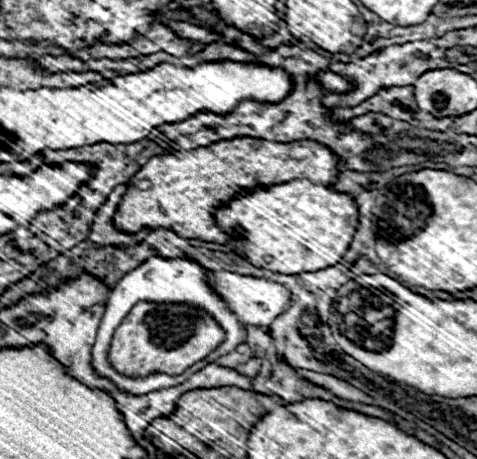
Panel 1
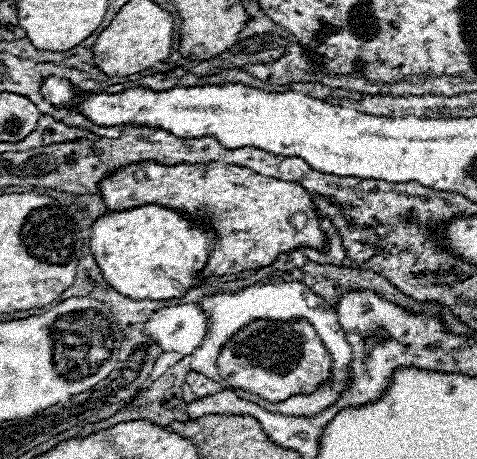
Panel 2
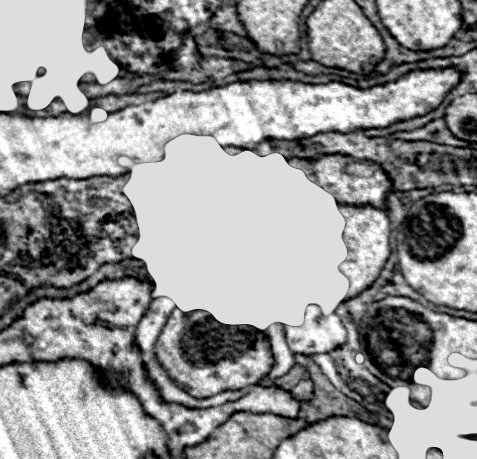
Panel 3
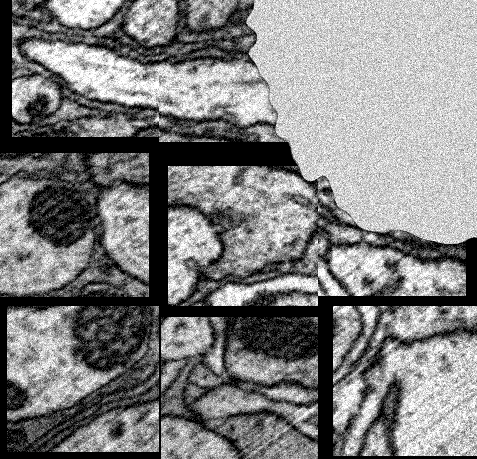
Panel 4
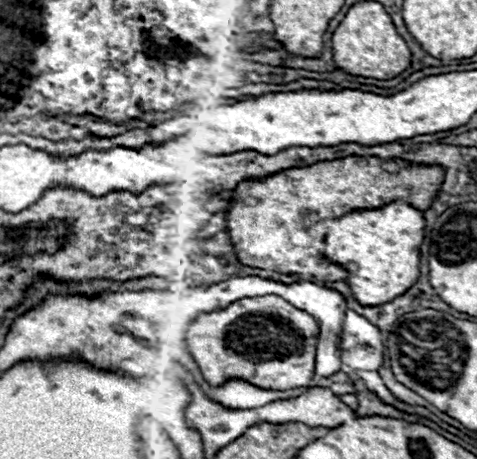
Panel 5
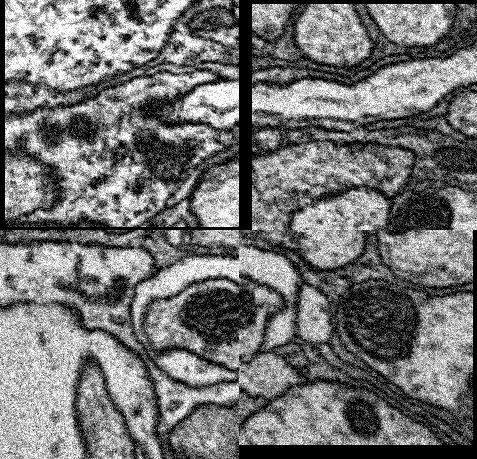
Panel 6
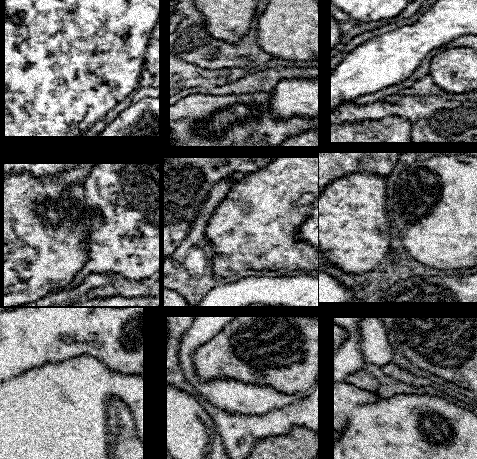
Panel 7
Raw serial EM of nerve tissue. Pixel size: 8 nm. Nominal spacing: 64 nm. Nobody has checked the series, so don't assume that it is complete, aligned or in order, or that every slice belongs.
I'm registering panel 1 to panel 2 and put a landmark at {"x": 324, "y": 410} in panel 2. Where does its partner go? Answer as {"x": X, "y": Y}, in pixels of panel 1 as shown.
{"x": 128, "y": 379}

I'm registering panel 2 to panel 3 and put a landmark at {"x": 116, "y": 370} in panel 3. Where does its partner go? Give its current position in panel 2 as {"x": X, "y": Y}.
{"x": 360, "y": 373}

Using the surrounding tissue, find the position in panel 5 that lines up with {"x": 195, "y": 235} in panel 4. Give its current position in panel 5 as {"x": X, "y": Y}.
{"x": 340, "y": 239}

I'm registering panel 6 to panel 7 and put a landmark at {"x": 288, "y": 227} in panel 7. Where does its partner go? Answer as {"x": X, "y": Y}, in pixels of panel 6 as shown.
{"x": 290, "y": 215}

